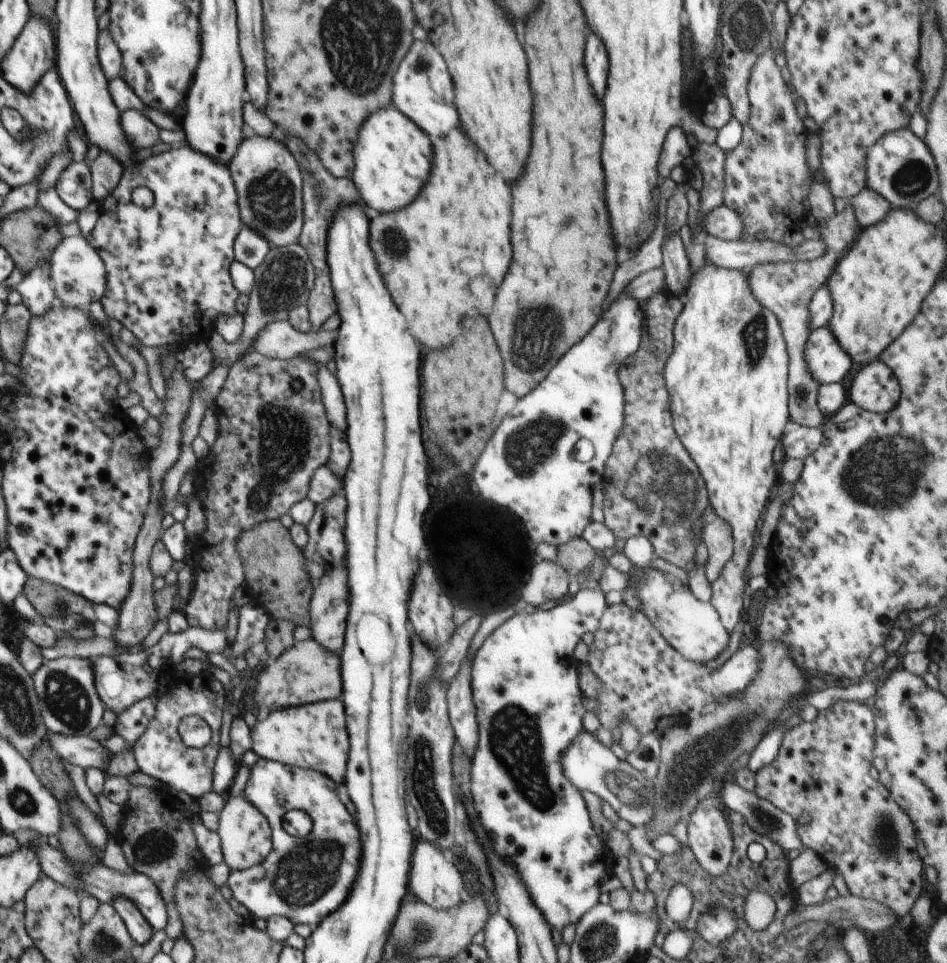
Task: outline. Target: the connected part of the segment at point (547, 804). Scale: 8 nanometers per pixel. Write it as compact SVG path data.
M595 584L584 586L576 593L566 604L558 604L558 606L550 610L545 611L541 608L523 610L522 608L522 612L518 612L512 618L506 620L484 640L484 644L476 652L476 656L472 660L471 686L479 729L479 740L469 766L470 794L472 794L474 810L478 812L478 818L480 818L480 824L484 828L484 832L488 832L488 838L493 841L494 850L498 853L500 852L505 860L512 862L512 866L516 866L516 872L520 874L520 880L524 882L532 902L544 914L544 918L550 924L550 928L560 931L564 930L568 924L576 924L584 914L592 910L596 904L599 904L600 886L607 873L604 865L605 844L596 836L596 830L594 830L594 824L592 824L590 819L581 791L577 790L576 786L564 775L562 767L562 754L568 750L568 746L576 740L576 736L583 730L582 720L586 713L582 702L584 695L579 686L578 670L574 666L577 663L573 656L574 649L578 641L582 639L583 634L594 633L598 629L600 620L608 606L605 600L605 593Z

